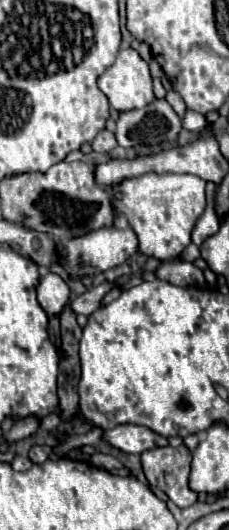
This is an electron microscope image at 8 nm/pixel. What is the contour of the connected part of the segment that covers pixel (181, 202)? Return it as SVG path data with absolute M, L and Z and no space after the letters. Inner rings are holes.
M144 174L114 186L112 208L124 214L138 236L138 250L156 260L174 260L192 242L196 220L206 208L206 182L192 174ZM120 194L120 196L118 196Z

